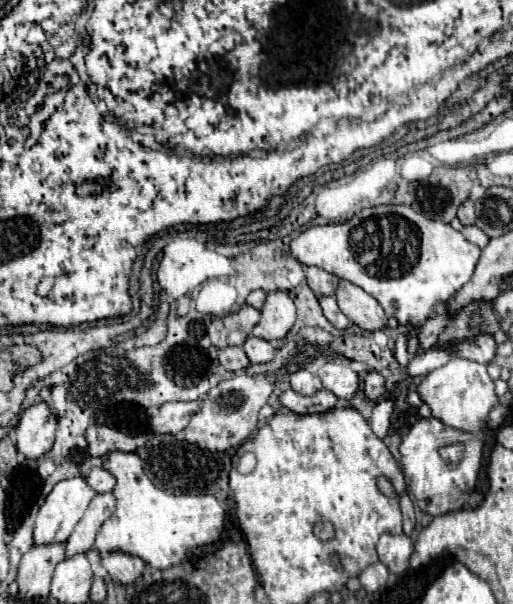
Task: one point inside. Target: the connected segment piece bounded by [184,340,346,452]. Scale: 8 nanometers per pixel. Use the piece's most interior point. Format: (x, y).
(228, 416)

